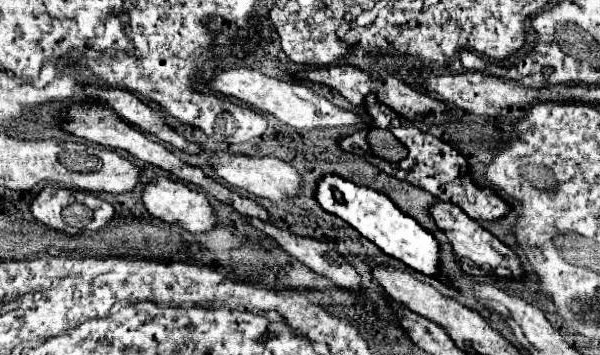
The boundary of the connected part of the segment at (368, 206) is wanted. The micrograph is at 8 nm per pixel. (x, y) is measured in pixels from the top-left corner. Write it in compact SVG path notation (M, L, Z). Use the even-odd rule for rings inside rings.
M331 173L331 175L319 179L319 185L315 189L315 201L327 213L333 213L333 215L341 217L343 221L347 221L353 229L357 229L363 237L373 241L387 255L403 261L405 265L409 265L411 269L415 269L419 273L447 281L447 277L443 277L437 269L437 259L439 259L437 257L437 253L439 253L437 239L427 229L417 225L411 217L403 215L397 209L397 205L391 203L391 199L387 195L383 195L375 189L355 185L353 181L347 181L343 177L335 177Z

